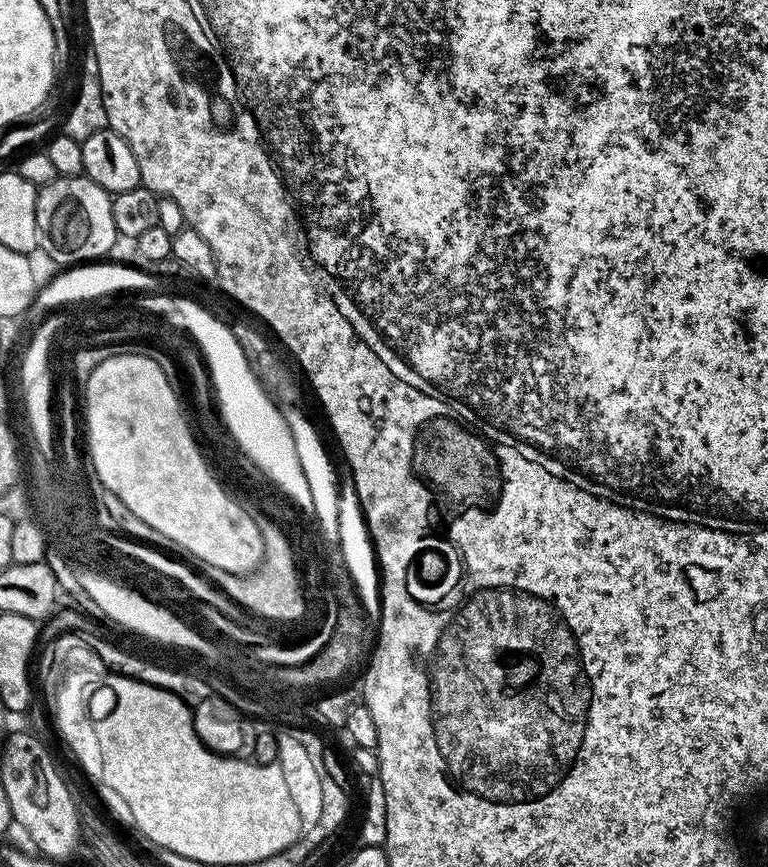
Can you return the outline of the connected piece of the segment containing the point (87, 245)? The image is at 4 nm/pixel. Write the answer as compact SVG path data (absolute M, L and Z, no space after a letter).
M81 174L79 176L57 176L54 182L43 185L36 193L36 234L38 248L60 266L82 265L85 262L96 262L118 243L114 214L112 213L112 196L102 186Z

